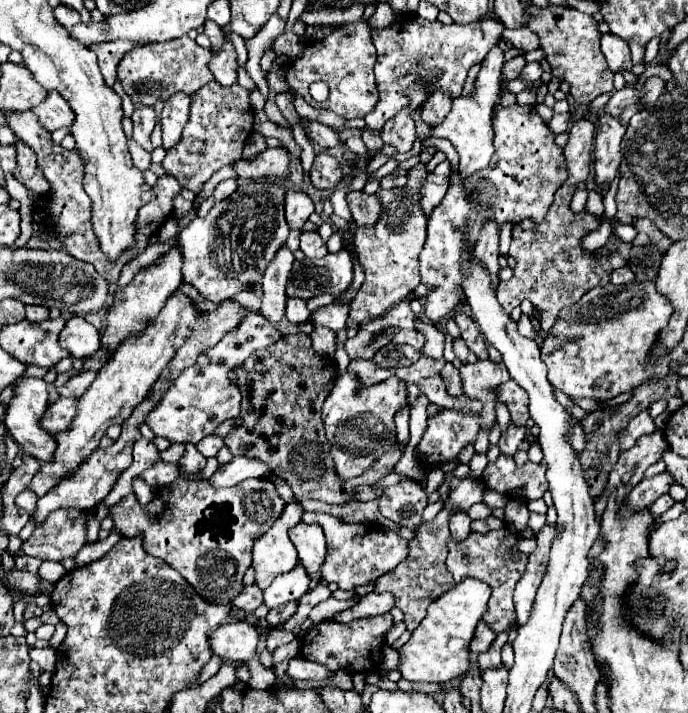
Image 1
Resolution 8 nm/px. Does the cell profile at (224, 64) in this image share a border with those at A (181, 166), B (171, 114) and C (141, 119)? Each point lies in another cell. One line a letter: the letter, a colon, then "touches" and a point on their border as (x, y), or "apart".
A: touches (224, 85)
B: apart
C: apart

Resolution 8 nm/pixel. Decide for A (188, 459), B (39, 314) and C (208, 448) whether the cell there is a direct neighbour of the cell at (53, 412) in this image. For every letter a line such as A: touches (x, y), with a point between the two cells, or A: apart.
A: apart
B: apart
C: apart

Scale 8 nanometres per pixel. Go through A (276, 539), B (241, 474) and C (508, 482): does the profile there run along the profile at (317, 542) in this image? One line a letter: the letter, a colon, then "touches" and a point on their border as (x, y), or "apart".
A: touches (292, 541)
B: apart
C: apart

